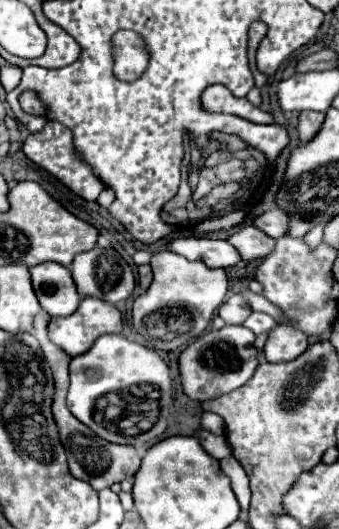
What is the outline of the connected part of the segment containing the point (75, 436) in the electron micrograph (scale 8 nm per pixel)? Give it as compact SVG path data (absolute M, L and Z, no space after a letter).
M45 311L39 313L39 317L35 317L35 331L33 335L37 337L41 349L43 349L43 355L47 359L47 363L51 365L51 371L53 371L53 379L55 379L55 393L53 393L53 405L51 405L51 411L53 411L53 417L55 417L55 423L57 423L57 429L59 429L59 437L61 437L61 443L67 451L67 461L69 461L69 469L71 473L77 477L77 479L83 479L91 485L95 485L97 491L105 489L105 487L111 487L115 481L123 481L123 479L133 479L135 473L139 471L139 465L141 465L141 457L137 455L135 447L129 447L129 445L115 445L115 443L107 443L105 439L101 439L99 435L95 435L87 425L83 425L79 419L75 419L71 415L71 411L67 409L65 405L65 397L67 397L67 387L69 387L69 371L67 371L67 365L71 361L71 355L69 353L63 353L63 349L59 349L47 335L47 323L49 323L49 315Z

